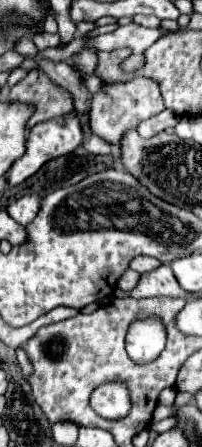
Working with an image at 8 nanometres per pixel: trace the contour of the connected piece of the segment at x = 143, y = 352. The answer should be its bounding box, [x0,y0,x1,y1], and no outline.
[126,318,166,366]

